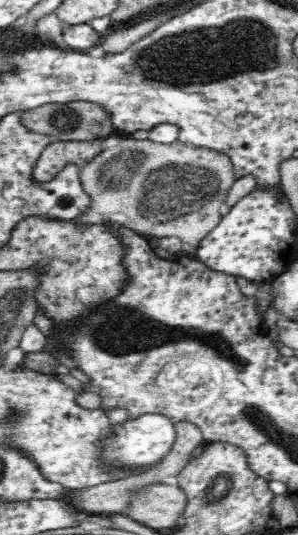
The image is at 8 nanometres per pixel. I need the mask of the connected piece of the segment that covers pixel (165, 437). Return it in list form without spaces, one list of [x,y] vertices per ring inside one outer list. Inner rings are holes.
[[[144,414],[121,424],[113,424],[115,438],[112,438],[103,449],[106,464],[114,464],[118,468],[148,468],[161,461],[170,451],[176,439],[175,423],[165,415]]]

